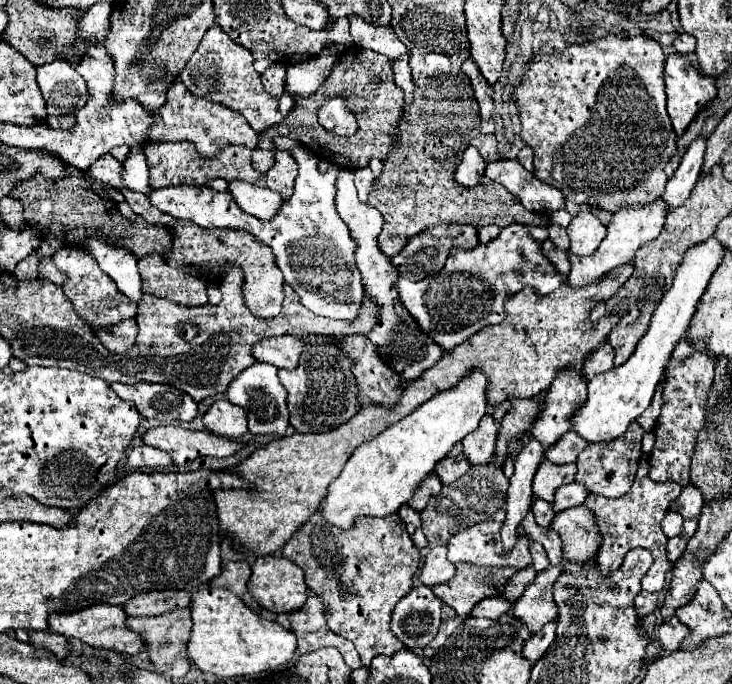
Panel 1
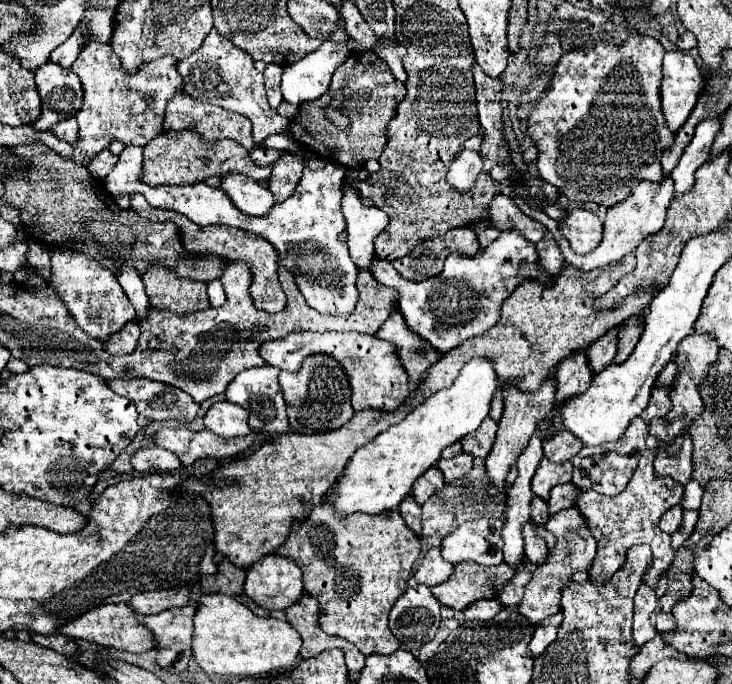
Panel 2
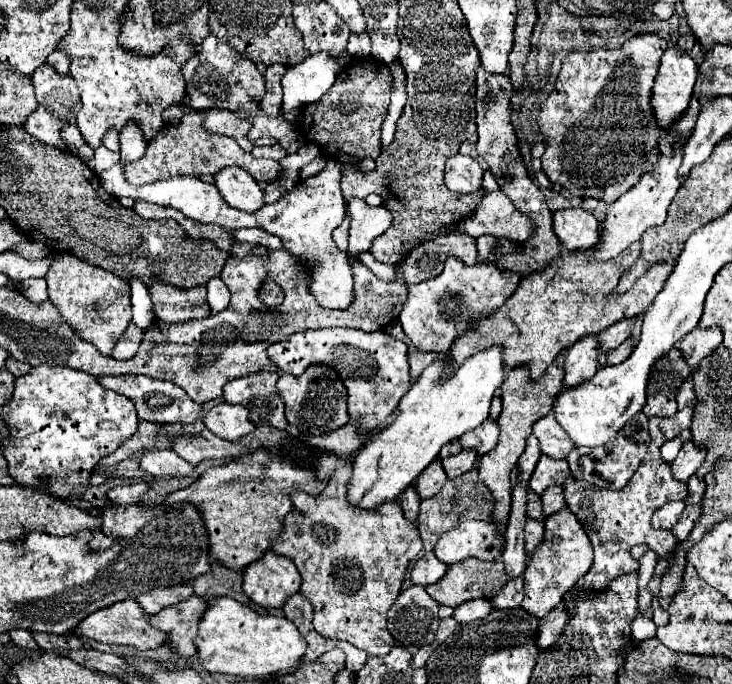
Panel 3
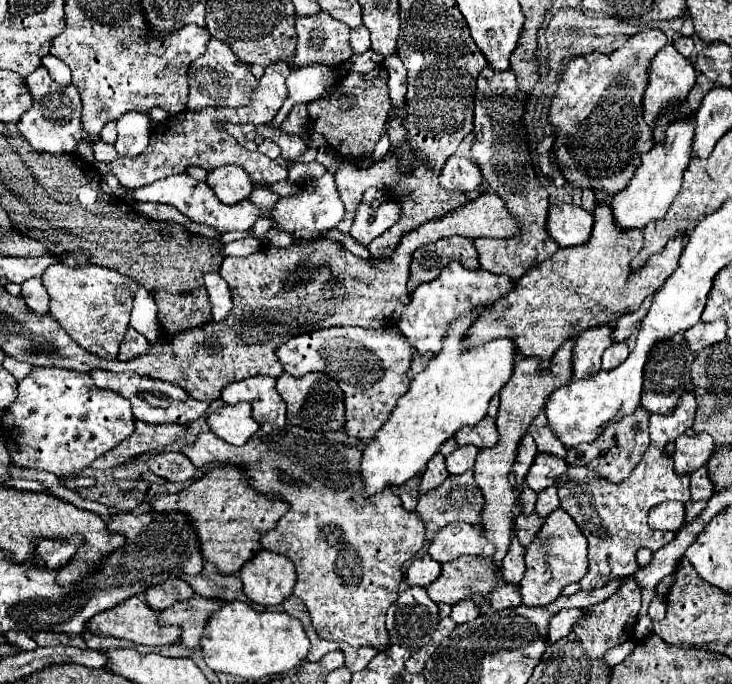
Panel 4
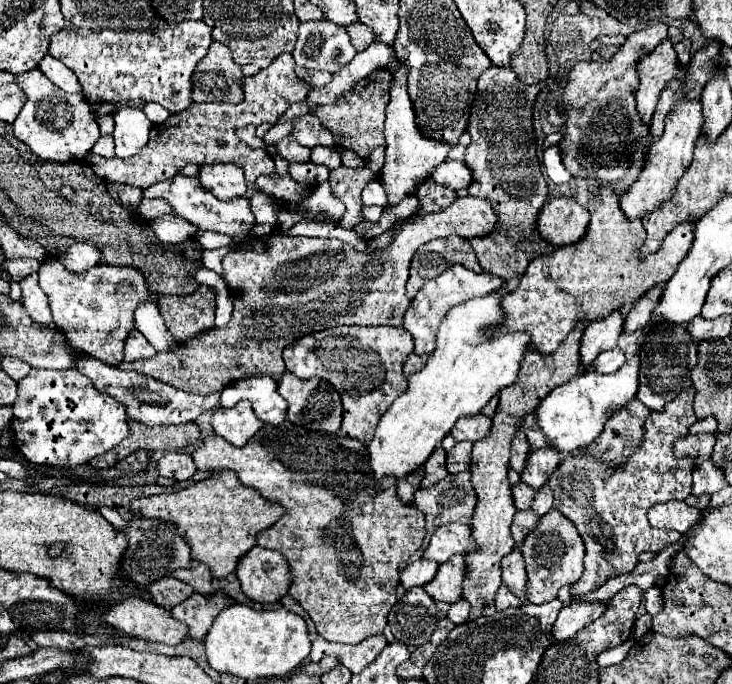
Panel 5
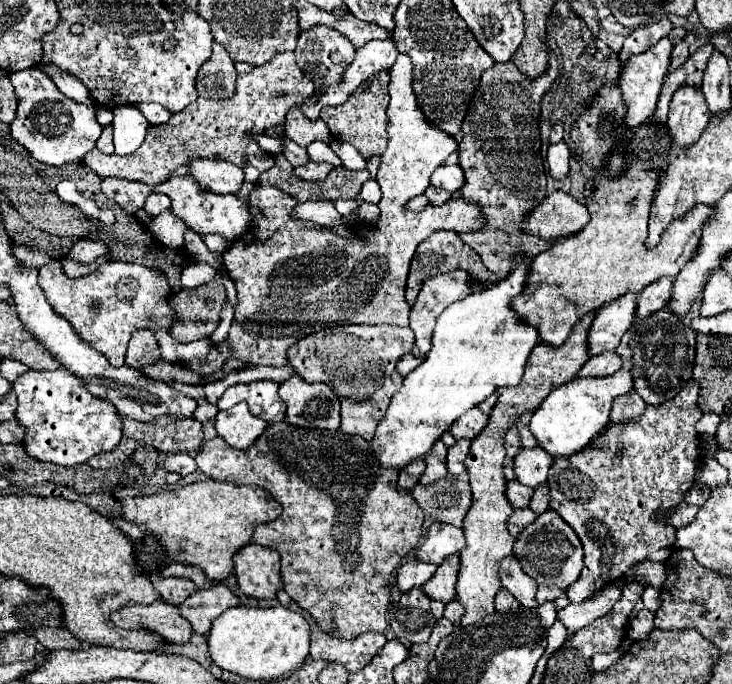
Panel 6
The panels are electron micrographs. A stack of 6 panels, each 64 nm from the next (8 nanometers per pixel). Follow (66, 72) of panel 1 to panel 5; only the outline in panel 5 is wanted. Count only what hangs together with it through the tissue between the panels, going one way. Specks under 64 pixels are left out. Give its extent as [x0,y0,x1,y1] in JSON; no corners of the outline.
[14,68,100,162]

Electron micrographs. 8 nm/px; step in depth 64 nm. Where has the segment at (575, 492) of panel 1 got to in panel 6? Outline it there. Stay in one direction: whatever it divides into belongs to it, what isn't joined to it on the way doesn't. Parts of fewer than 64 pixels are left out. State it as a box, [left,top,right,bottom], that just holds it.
[530,484,550,514]

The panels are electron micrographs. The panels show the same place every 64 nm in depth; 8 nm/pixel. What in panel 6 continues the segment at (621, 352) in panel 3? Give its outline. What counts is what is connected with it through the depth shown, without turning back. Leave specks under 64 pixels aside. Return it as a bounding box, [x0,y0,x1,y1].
[580,352,622,378]

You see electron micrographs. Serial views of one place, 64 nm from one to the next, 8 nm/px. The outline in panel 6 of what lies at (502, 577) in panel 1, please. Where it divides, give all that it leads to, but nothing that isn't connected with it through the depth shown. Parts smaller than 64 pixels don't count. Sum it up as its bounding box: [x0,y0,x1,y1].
[422,556,460,602]

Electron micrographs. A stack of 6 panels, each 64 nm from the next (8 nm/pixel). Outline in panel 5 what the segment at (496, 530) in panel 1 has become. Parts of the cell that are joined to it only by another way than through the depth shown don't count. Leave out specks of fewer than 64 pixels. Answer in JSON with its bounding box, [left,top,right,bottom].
[424,524,478,564]

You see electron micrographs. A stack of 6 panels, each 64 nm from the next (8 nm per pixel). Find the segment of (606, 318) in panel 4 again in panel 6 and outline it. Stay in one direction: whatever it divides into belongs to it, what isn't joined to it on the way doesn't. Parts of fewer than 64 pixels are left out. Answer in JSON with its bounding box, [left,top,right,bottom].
[510,120,714,346]

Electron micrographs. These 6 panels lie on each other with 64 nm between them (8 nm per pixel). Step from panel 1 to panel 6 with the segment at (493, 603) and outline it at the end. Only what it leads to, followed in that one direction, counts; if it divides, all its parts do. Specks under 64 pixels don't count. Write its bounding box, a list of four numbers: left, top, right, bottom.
[444,600,464,622]

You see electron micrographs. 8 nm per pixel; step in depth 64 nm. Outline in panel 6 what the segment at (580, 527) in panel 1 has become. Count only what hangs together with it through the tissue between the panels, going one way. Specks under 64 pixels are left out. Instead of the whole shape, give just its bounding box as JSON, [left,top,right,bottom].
[514,510,584,604]

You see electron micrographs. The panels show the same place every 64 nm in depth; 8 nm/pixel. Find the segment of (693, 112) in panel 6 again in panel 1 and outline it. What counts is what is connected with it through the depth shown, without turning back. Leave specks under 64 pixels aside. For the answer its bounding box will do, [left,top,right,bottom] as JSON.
[548,198,666,288]

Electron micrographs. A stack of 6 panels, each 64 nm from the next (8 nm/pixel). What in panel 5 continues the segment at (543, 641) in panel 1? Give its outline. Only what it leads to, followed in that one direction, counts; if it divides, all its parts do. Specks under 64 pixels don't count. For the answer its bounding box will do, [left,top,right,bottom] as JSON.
[552,604,606,642]

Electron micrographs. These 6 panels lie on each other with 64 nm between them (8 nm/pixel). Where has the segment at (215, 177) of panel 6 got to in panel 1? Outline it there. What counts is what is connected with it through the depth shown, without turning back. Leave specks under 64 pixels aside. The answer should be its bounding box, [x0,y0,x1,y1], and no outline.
[230,182,284,220]

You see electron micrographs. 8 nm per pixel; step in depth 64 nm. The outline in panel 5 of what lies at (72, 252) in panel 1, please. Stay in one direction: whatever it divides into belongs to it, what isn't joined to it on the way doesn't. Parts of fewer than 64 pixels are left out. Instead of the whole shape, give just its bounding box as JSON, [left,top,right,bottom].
[38,260,150,364]

